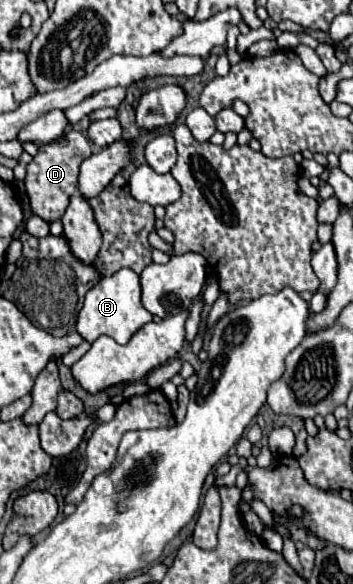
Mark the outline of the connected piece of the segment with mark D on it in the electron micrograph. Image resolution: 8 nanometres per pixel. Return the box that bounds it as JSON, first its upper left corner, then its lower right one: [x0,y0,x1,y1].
[25,130,91,222]

